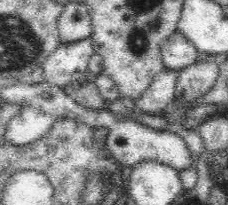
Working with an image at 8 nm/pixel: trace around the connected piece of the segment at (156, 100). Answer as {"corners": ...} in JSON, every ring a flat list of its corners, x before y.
{"corners":[[165,67,163,72,157,74,149,88,137,100,134,112,147,115,163,114,168,105,174,100,174,91,177,80,179,80,179,72,181,70]]}

